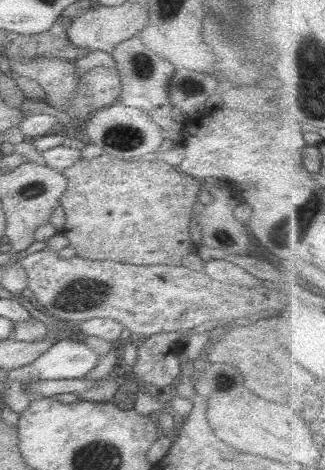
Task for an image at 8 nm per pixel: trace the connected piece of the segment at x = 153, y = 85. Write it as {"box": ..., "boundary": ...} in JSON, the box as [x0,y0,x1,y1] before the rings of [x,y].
{"box":[110,35,181,132],"boundary":[[[138,35],[117,43],[110,56],[115,61],[121,82],[121,93],[119,93],[117,102],[123,106],[138,108],[147,113],[151,120],[159,128],[162,128],[163,132],[179,130],[181,122],[175,124],[173,119],[176,111],[167,99],[167,82],[177,68],[170,62],[162,60],[157,54],[150,52]]]}

